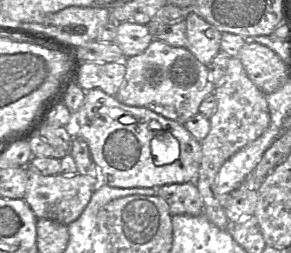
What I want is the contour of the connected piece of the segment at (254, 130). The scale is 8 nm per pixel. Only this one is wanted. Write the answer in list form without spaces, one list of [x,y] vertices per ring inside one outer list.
[[[230,57],[227,72],[213,94],[217,100],[217,110],[209,119],[210,131],[201,142],[202,161],[195,185],[203,199],[203,215],[213,225],[225,230],[228,227],[228,219],[224,212],[224,198],[217,194],[217,173],[230,157],[256,140],[268,128],[270,114],[266,95],[249,79],[238,58]]]

